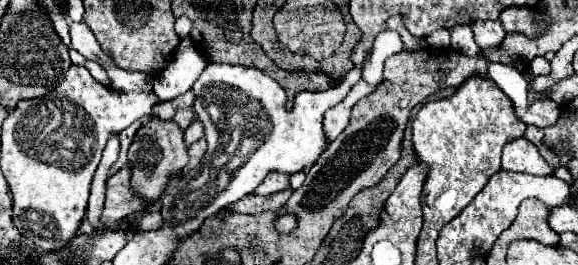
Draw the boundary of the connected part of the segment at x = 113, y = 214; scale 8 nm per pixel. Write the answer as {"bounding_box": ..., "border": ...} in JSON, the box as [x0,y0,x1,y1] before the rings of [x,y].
{"bounding_box":[101,166,145,226],"border":[[[125,166],[117,174],[107,180],[107,196],[101,212],[101,222],[113,226],[117,220],[127,218],[131,212],[141,212],[145,208],[145,200],[141,200],[129,186],[131,168]]]}

